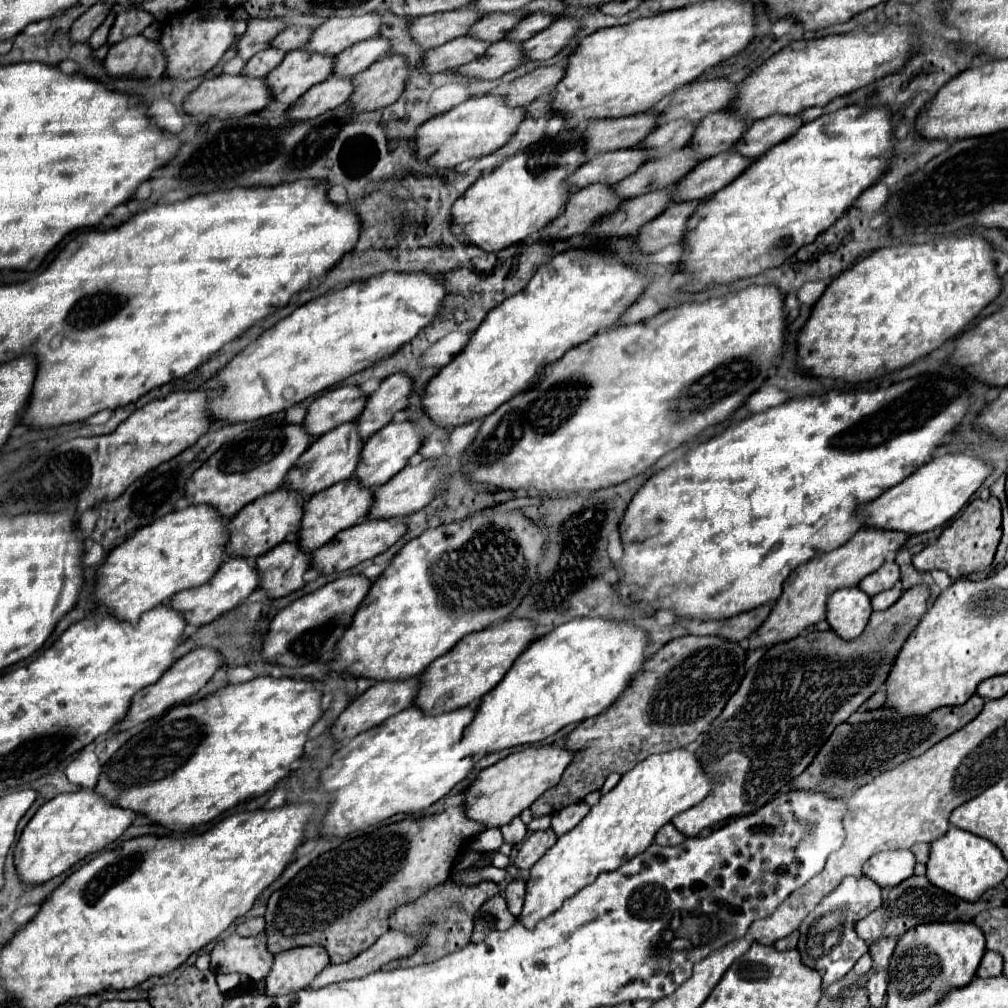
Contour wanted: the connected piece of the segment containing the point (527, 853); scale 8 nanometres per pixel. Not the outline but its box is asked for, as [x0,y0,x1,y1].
[514,828,556,868]

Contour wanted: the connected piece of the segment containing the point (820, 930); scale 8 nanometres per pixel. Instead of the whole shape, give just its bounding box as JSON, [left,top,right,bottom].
[798,876,882,984]

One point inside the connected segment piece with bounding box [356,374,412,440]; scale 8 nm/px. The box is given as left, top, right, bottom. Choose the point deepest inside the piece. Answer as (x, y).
(392, 395)

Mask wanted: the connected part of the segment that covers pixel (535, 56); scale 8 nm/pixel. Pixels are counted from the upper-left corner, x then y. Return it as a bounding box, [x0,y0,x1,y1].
[522,18,576,64]

